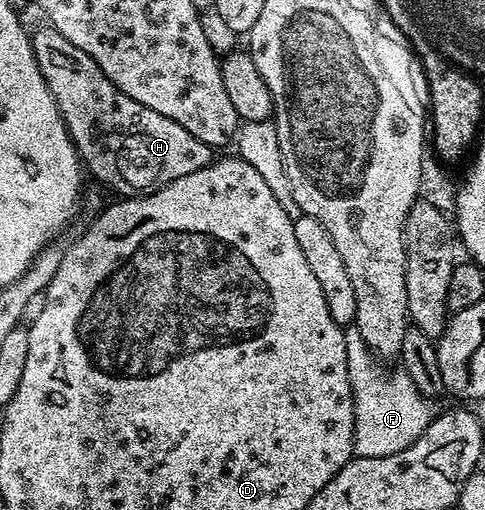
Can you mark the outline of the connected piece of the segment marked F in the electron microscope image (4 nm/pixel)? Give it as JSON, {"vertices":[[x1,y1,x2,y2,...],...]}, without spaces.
{"vertices":[[358,337,348,338,347,364,355,406,354,454,360,459,389,457,393,453,401,453,401,449,420,439,432,419,436,418,437,411,431,408,432,400,418,391,417,385,406,372,402,369,383,372,384,364,377,361,376,356]]}

